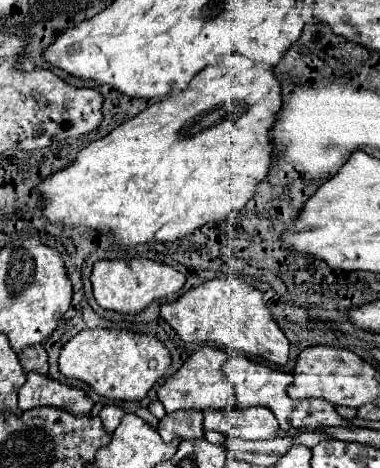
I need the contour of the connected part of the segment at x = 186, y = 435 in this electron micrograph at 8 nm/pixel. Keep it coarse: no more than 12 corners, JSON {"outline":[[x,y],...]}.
{"outline":[[175,412],[157,428],[171,440],[203,440],[201,412]]}

